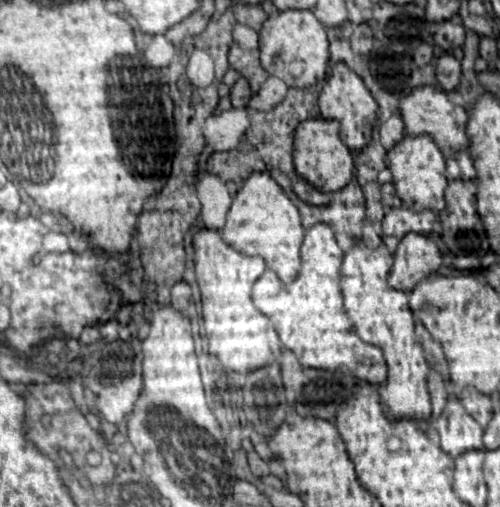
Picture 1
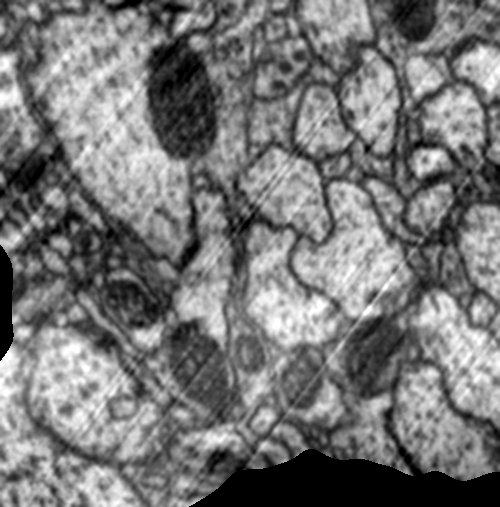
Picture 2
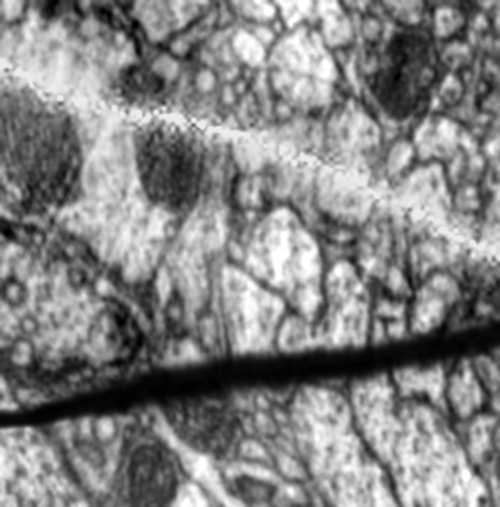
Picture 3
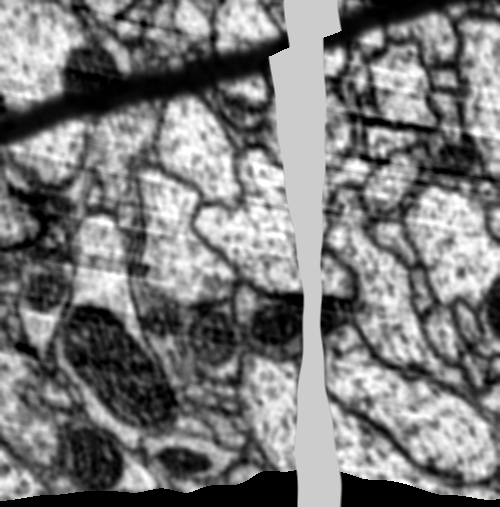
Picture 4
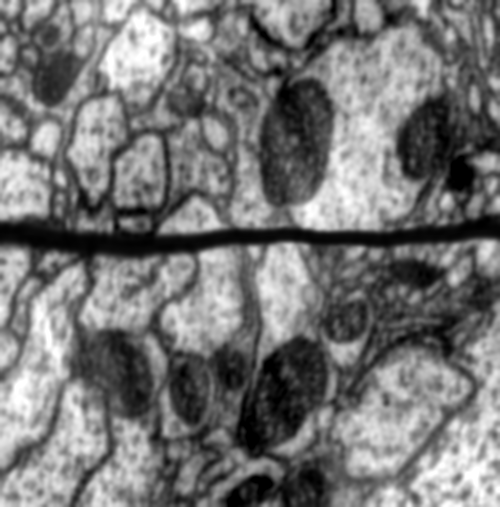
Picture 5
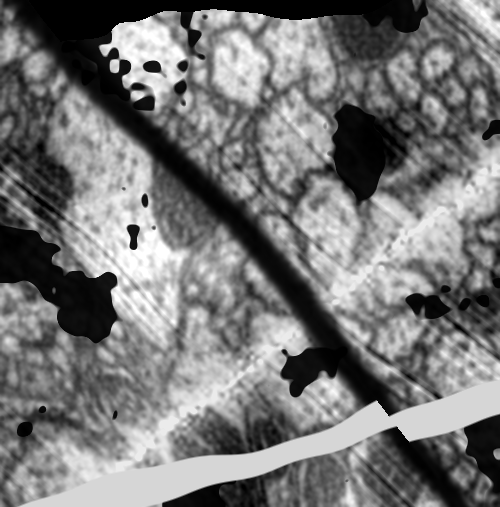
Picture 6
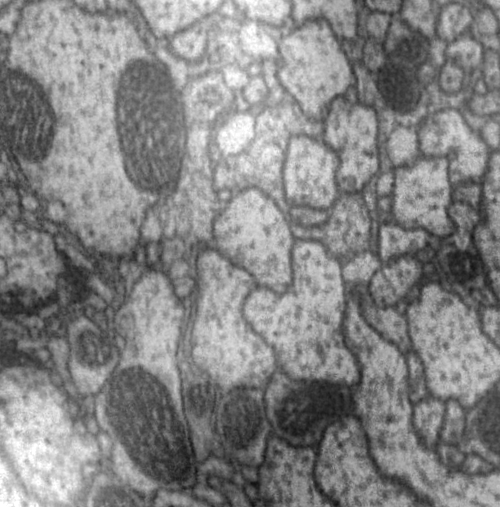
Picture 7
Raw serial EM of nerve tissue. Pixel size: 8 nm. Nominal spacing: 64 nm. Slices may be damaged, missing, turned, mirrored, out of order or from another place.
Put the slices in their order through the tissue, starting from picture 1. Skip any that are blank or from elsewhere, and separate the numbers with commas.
1, 3, 4, 7, 5, 6, 2

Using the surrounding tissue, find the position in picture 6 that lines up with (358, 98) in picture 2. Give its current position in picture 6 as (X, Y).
(309, 235)

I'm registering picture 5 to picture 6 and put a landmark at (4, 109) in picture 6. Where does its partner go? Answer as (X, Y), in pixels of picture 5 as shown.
(478, 59)

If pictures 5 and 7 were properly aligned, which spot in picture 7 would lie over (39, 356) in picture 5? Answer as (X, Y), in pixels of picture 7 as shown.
(392, 410)

